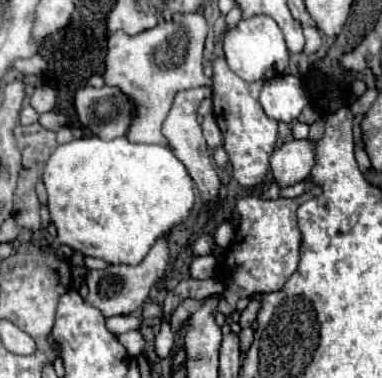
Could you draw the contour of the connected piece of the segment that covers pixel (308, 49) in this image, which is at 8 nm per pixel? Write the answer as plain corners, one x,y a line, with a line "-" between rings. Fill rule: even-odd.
303,28
303,32
305,32
305,48
303,48
303,52
305,54
311,54
311,52
315,52
315,48
321,48
321,36
319,36
319,32
317,32
317,28

